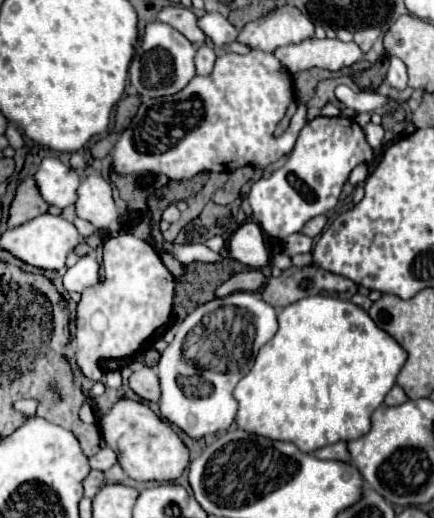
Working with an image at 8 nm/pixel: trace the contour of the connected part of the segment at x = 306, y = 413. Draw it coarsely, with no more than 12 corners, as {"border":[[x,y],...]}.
{"border":[[314,295],[234,389],[238,427],[304,453],[366,435],[408,353]]}

